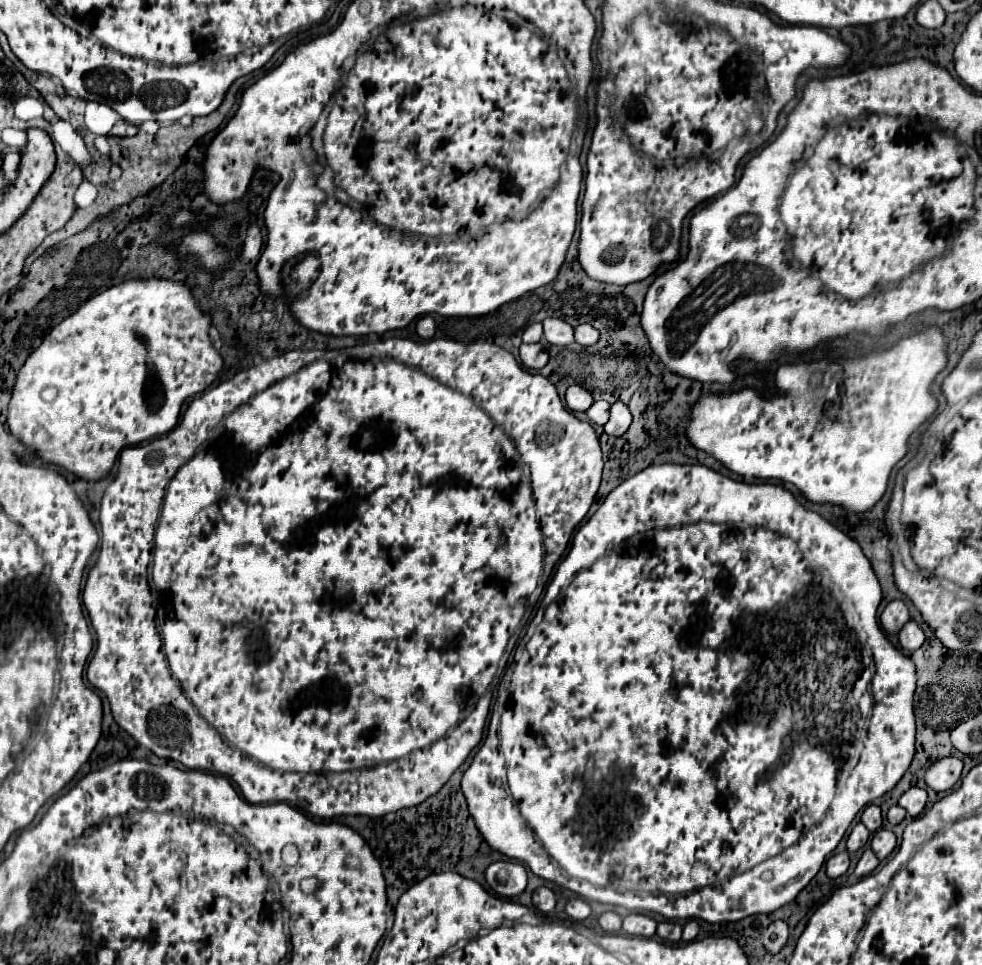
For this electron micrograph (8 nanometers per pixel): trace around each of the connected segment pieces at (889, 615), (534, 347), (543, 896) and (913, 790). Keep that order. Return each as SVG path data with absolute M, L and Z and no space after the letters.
M894 599L884 607L884 611L880 615L880 623L888 633L898 633L902 629L902 625L908 621L908 617L910 617L910 613L908 613L908 607L904 605L904 601Z
M532 343L520 345L520 359L524 363L524 367L528 369L542 369L548 363L548 351L544 349L542 343Z
M540 887L540 889L536 889L536 891L532 893L532 903L534 903L534 907L536 907L540 913L548 913L548 911L554 909L556 897L554 897L554 893L552 893L548 887Z
M910 787L902 797L900 797L900 805L912 815L912 817L918 817L924 807L926 807L926 801L928 801L928 795L924 789L920 787Z

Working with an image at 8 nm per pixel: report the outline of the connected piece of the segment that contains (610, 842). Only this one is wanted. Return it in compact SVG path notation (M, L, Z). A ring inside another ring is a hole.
M668 463L668 465L646 467L644 471L636 473L634 477L626 479L616 489L612 489L610 495L600 505L600 509L576 531L570 553L558 565L556 575L554 575L554 579L552 579L552 583L548 587L546 595L548 597L552 595L552 597L550 597L550 603L548 603L548 607L544 611L542 623L536 627L532 639L528 641L522 659L518 661L518 665L514 665L514 671L512 671L512 677L510 677L510 683L508 683L508 689L506 689L506 695L508 695L506 703L502 707L494 705L494 717L490 721L488 737L482 743L482 747L478 749L472 765L462 775L462 793L466 797L468 813L474 819L476 829L480 831L480 835L484 837L484 841L492 849L504 853L506 857L522 861L526 867L530 867L530 871L534 875L538 875L538 877L542 877L546 881L552 881L552 883L556 883L560 887L566 887L566 889L582 895L588 901L620 905L620 907L626 907L630 911L652 911L652 913L662 915L664 919L704 919L706 923L740 921L740 919L744 919L748 915L772 913L772 911L780 909L782 905L796 899L796 895L820 871L824 859L838 847L840 839L844 837L844 833L852 825L858 811L862 807L866 807L868 803L872 803L874 799L888 793L890 789L894 789L894 785L902 779L902 775L910 767L910 761L914 757L914 733L916 733L916 717L914 717L916 667L914 667L914 661L908 655L898 651L888 641L888 637L884 635L884 631L878 625L878 605L880 605L880 599L882 599L882 591L880 591L880 583L878 583L878 579L876 579L876 575L874 575L874 571L870 567L870 561L866 559L866 555L862 553L862 549L860 549L860 545L856 541L846 537L840 529L836 529L832 523L822 519L818 513L806 511L794 499L794 495L790 491L786 491L786 489L782 489L778 485L768 485L768 483L764 483L764 485L746 485L746 483L740 483L740 481L732 481L730 477L726 477L726 475L722 475L722 473L714 471L714 469L710 469L710 467L704 467L704 465L670 465ZM752 525L760 525L764 529L752 527ZM728 533L734 535L732 545L728 545L728 549L716 551L714 541L720 541L720 537L728 535ZM838 551L840 551L840 559L834 557ZM724 569L728 569L728 573L730 573L730 585L724 591L718 591L718 579L720 579Z

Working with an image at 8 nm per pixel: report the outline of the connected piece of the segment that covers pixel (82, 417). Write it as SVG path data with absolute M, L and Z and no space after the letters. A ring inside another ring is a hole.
M140 279L140 281L124 281L122 285L116 285L96 297L92 297L90 301L86 301L76 313L72 313L70 317L66 317L62 323L58 323L42 341L42 345L26 359L26 363L22 365L14 391L12 391L12 401L8 407L8 425L10 425L10 433L24 445L34 449L40 459L66 467L72 473L88 479L88 481L98 481L100 477L104 477L110 467L114 465L114 459L118 457L118 453L126 447L126 445L136 445L142 443L146 439L164 435L168 431L172 431L178 423L180 417L180 407L188 397L194 397L196 393L202 393L214 379L216 373L222 369L222 357L220 353L214 349L210 335L210 317L204 315L196 305L194 299L190 295L190 289L184 283L176 283L176 281L166 281L166 279ZM50 389L56 395L52 399L42 397L42 393Z

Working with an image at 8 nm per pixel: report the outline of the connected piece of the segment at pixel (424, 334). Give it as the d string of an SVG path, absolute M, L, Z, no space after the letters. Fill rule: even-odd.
M424 315L418 319L418 335L422 339L432 339L434 331L436 331L436 325L434 325L434 319L430 315Z

